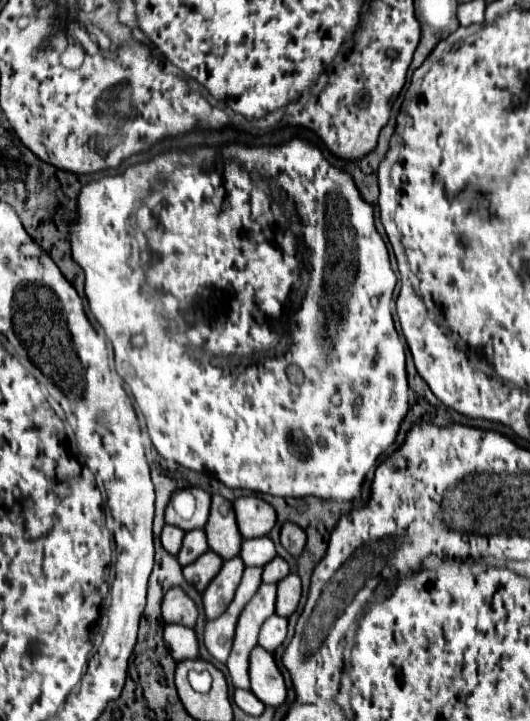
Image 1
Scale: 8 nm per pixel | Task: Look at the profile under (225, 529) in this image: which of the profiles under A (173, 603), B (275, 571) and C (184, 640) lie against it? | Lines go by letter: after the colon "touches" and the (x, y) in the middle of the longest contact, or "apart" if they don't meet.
A: apart
B: apart
C: apart

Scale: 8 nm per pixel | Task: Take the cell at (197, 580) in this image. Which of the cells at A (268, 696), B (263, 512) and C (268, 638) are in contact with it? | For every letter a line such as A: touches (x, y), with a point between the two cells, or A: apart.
A: apart
B: apart
C: apart

